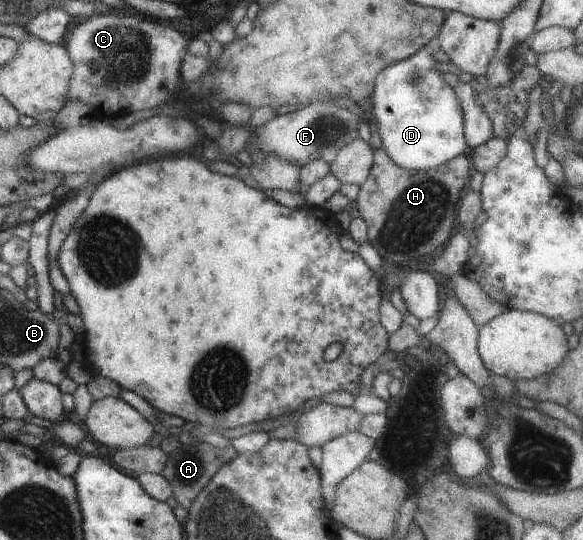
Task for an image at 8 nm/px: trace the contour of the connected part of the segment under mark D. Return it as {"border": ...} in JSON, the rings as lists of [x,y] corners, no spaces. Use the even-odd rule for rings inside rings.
{"border":[[[431,39],[409,57],[384,67],[371,90],[371,114],[375,120],[380,146],[391,161],[408,170],[424,170],[446,162],[465,149],[462,134],[464,113],[460,101],[436,70],[438,62],[431,52],[437,48]]]}

